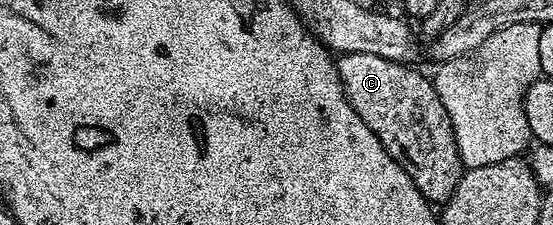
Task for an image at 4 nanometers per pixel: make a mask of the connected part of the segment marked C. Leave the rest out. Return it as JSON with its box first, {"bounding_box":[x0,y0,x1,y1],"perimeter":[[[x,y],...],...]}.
{"bounding_box":[336,52,464,205],"perimeter":[[[347,52],[337,57],[336,63],[352,110],[368,122],[368,130],[380,138],[384,150],[404,166],[408,178],[416,182],[416,190],[420,190],[431,205],[445,204],[452,190],[456,190],[464,169],[448,110],[444,110],[440,94],[436,94],[433,79],[410,68],[414,66],[409,63],[398,64],[395,60],[380,58],[380,54]]]}

